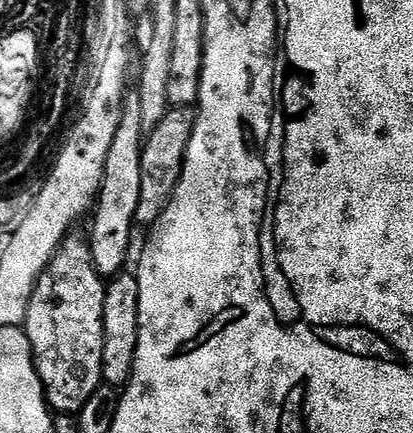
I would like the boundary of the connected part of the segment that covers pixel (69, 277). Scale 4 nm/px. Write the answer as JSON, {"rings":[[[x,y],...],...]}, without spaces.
{"rings":[[[70,234],[60,243],[60,249],[52,256],[52,260],[46,266],[46,270],[38,278],[36,289],[32,291],[32,297],[28,303],[28,317],[26,317],[22,325],[24,333],[30,338],[32,357],[36,360],[36,369],[44,387],[44,397],[48,399],[49,409],[56,414],[80,413],[86,406],[86,402],[90,402],[90,396],[94,394],[94,390],[102,387],[102,381],[104,379],[104,375],[102,374],[102,338],[104,337],[104,331],[102,330],[102,302],[104,301],[106,284],[98,269],[92,264],[94,262],[94,254],[92,253],[92,245],[89,237],[87,235],[76,235]]]}

